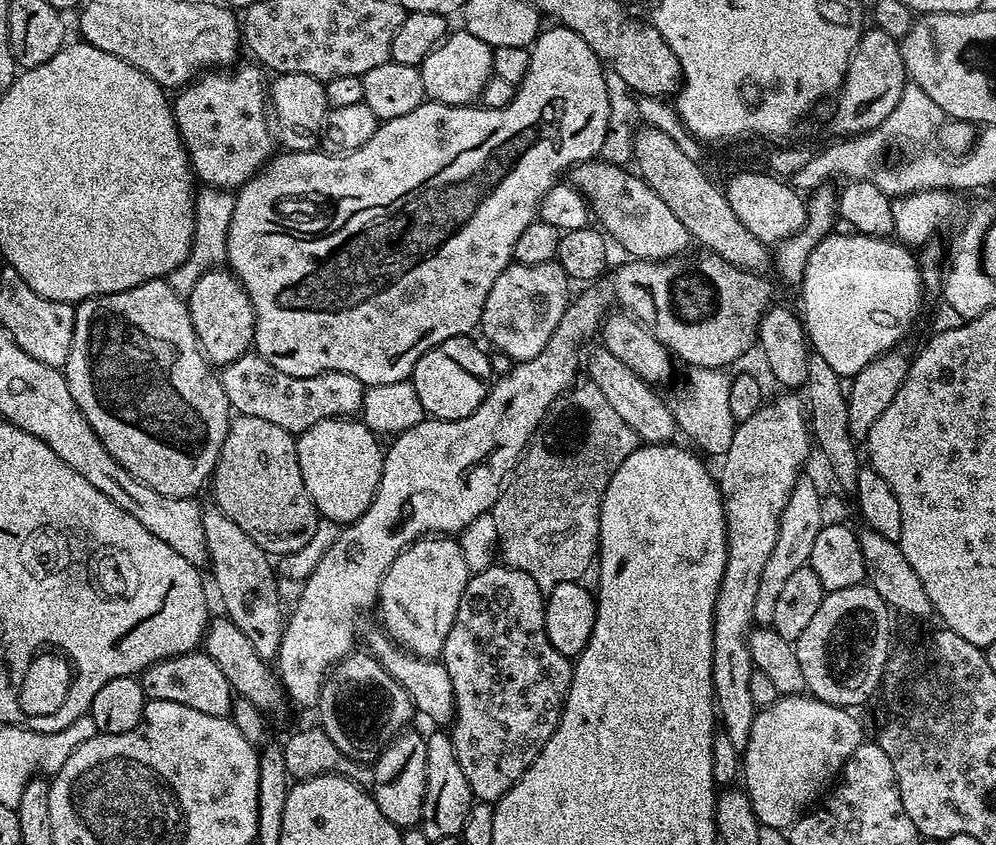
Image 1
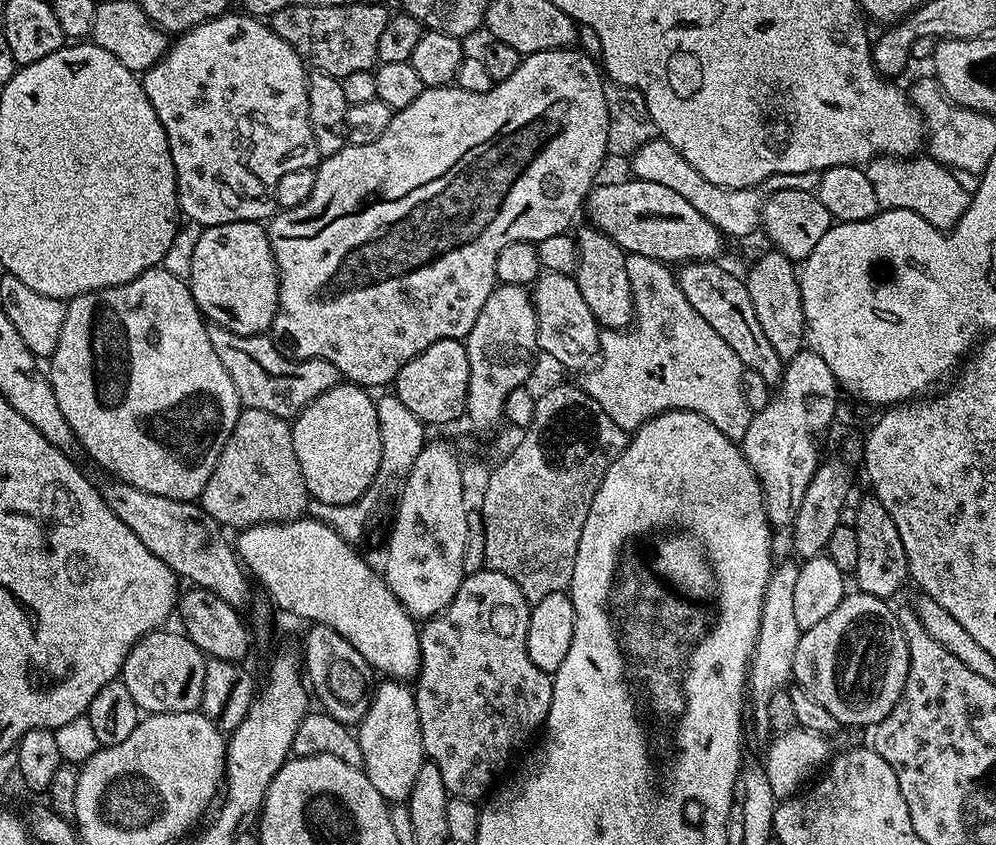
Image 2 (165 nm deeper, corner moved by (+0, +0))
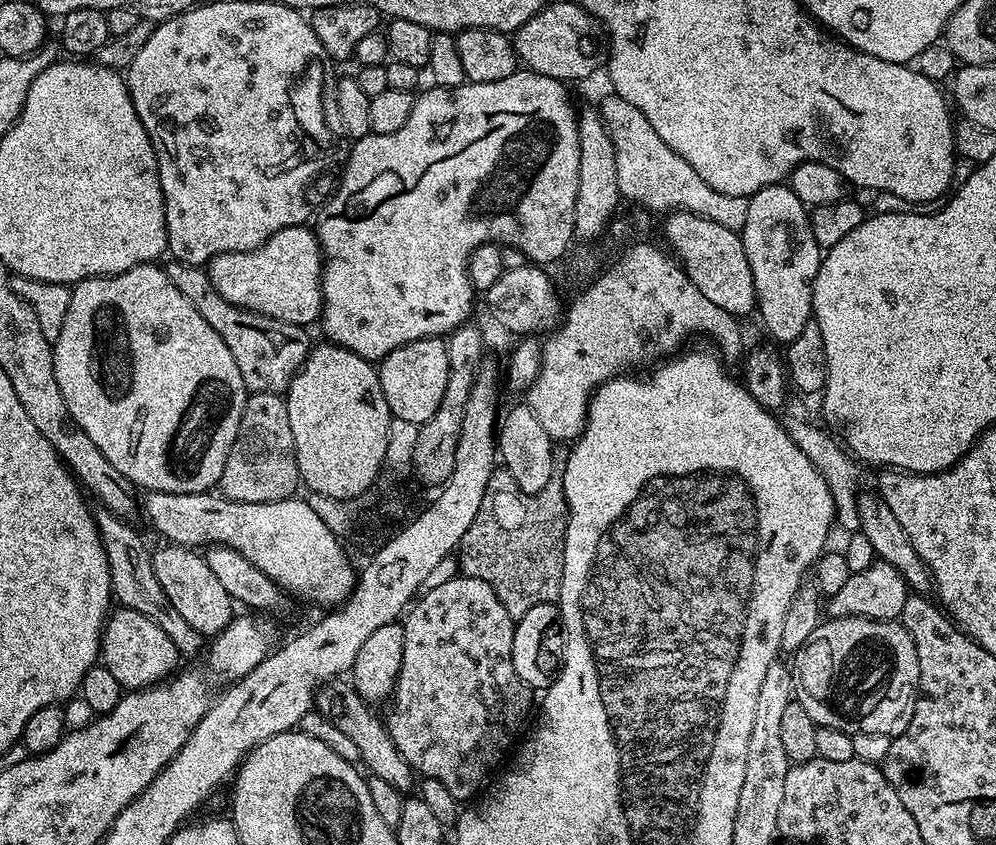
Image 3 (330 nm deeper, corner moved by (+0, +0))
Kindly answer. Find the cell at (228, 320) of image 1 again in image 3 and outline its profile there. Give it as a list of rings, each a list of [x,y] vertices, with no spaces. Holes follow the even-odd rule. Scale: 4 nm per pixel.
[[[295,224],[286,230],[278,230],[278,234],[271,236],[262,246],[245,252],[227,252],[218,254],[206,265],[206,271],[214,290],[239,308],[256,312],[259,316],[269,316],[282,322],[312,326],[322,316],[323,296],[321,294],[320,276],[324,272],[324,253],[320,250],[320,243],[315,231],[304,224]]]

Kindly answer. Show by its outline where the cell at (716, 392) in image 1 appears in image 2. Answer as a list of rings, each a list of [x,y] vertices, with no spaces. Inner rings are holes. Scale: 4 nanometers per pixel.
[[[627,255],[627,274],[632,291],[632,310],[634,319],[627,328],[606,328],[600,333],[600,353],[594,367],[585,375],[582,387],[594,402],[623,432],[631,433],[648,420],[662,415],[664,412],[693,412],[706,422],[718,426],[726,438],[740,442],[746,434],[746,426],[750,426],[754,413],[746,406],[746,398],[742,398],[742,374],[745,366],[714,334],[710,322],[686,302],[686,294],[682,294],[682,286],[677,275],[661,260],[646,255]]]

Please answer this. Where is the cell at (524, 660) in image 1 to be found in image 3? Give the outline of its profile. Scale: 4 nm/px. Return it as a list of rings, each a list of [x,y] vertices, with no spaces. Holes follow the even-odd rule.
[[[461,574],[442,586],[429,587],[407,609],[402,623],[402,666],[390,697],[392,709],[386,715],[388,733],[413,773],[442,782],[458,802],[471,801],[488,771],[509,755],[512,739],[532,704],[533,693],[514,670],[514,617],[498,602],[490,582]]]

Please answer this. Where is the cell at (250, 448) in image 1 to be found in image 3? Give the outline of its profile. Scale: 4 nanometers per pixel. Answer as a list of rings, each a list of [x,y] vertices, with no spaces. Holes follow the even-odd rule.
[[[254,392],[242,410],[242,422],[234,446],[220,475],[219,495],[234,502],[278,502],[290,500],[301,487],[296,461],[294,430],[290,430],[288,401],[279,392]]]

